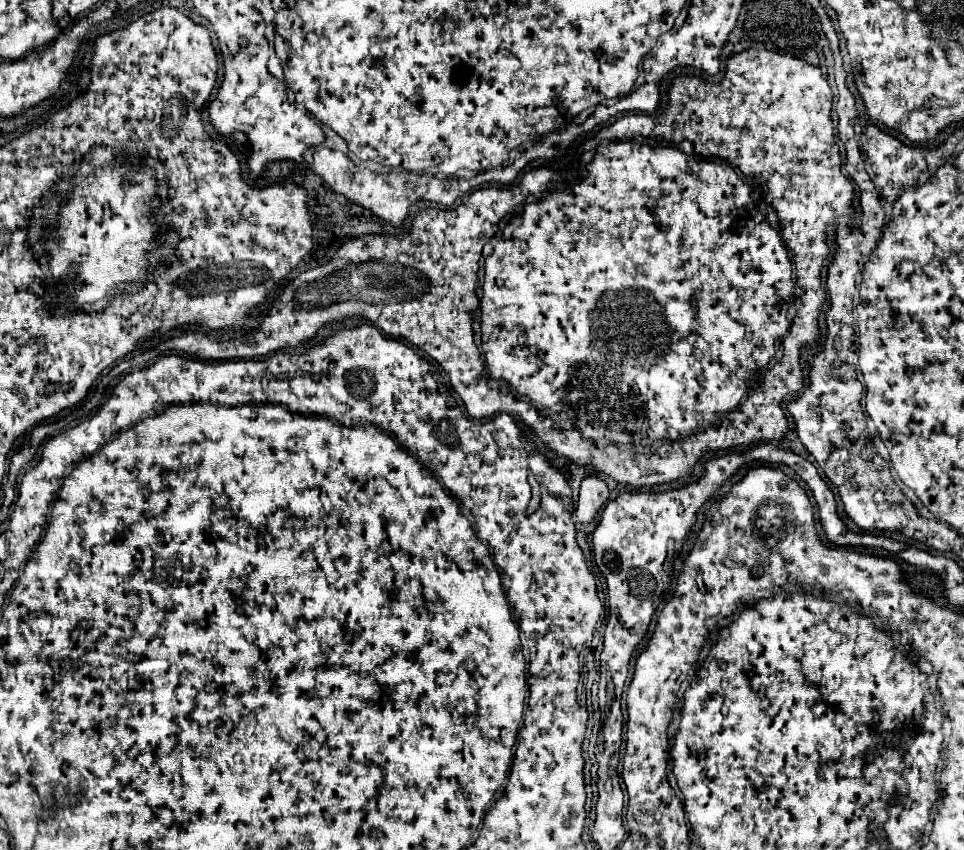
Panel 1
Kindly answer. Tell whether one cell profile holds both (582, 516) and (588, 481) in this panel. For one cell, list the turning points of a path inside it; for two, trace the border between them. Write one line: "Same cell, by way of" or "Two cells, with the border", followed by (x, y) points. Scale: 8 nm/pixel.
Same cell, by way of (586, 499)

